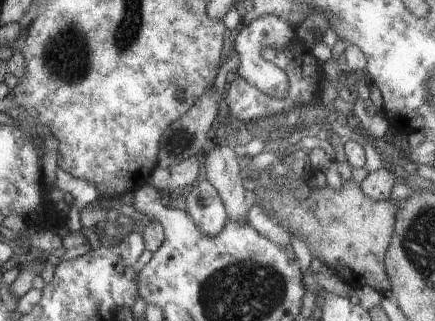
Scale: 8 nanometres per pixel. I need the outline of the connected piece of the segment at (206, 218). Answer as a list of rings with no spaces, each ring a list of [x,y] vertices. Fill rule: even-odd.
[[[202,177],[185,197],[185,209],[194,224],[208,236],[217,235],[228,217],[217,190]]]

